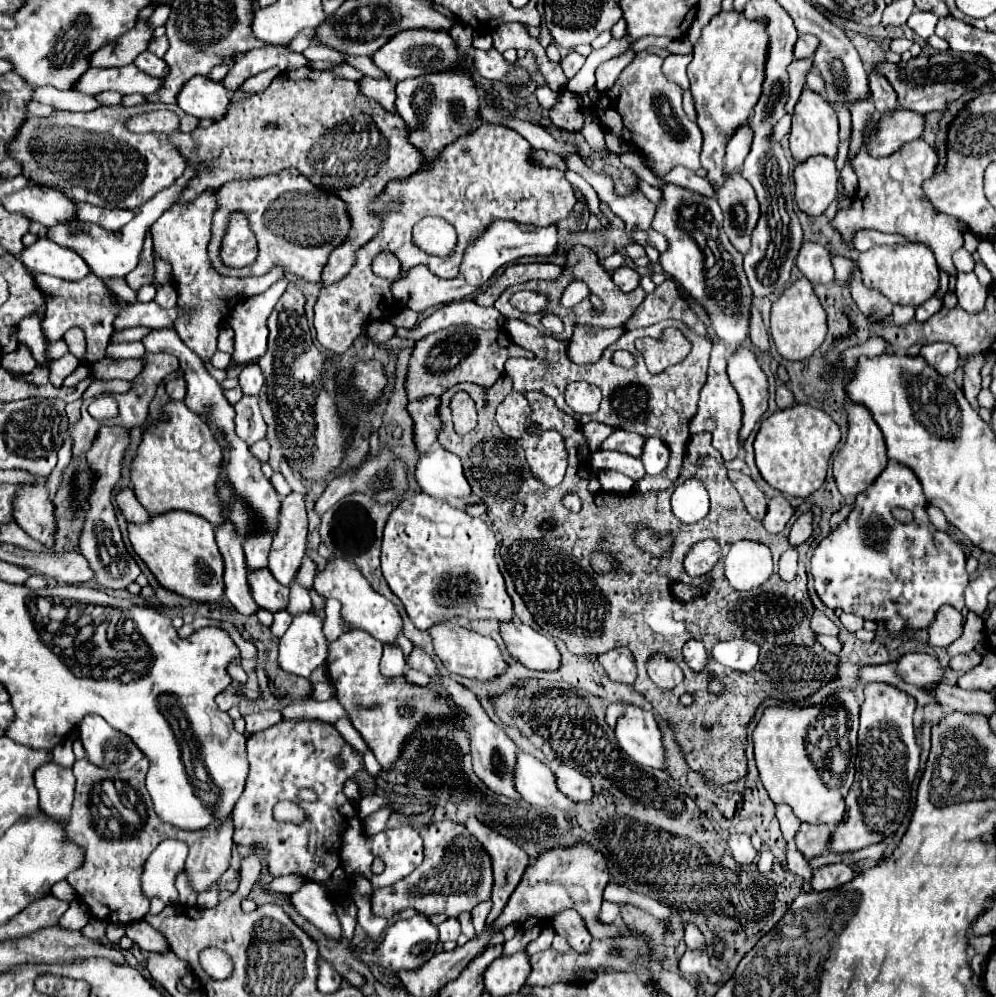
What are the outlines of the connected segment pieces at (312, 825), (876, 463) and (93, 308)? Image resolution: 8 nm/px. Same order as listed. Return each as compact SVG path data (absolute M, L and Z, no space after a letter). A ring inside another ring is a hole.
M280 720L268 730L250 734L248 756L248 784L232 812L234 842L266 848L270 854L268 868L274 876L298 872L308 880L320 882L334 898L332 890L344 892L356 872L364 874L374 888L380 888L398 882L422 864L424 844L410 826L366 836L362 822L356 816L350 818L350 800L342 794L342 784L362 768L362 756L342 740L332 724L320 720ZM336 758L342 760L342 766L336 764ZM300 788L312 788L318 798L314 802L298 800L296 792ZM278 800L296 802L306 812L304 824L276 822L272 808ZM376 856L386 864L382 874L370 870Z
M846 400L846 414L848 414L848 436L842 448L838 450L838 456L834 456L832 468L834 468L834 478L840 494L846 500L852 500L856 494L864 492L872 484L872 480L886 468L888 456L886 456L886 442L870 410L862 404Z
M93 273L77 282L64 282L60 278L44 276L44 274L34 274L34 278L38 286L42 286L44 290L48 290L48 294L52 294L52 298L48 298L48 314L42 322L42 330L44 330L42 334L48 340L60 340L68 328L80 326L84 328L86 342L88 342L86 360L88 362L102 360L106 356L106 346L110 342L114 320L124 308L128 308L128 304L124 304L122 300L116 300L108 292L104 282Z

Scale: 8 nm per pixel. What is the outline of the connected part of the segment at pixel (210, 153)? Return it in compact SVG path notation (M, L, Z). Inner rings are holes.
M308 66L288 72L288 74L278 74L270 86L262 92L246 100L242 106L232 106L228 114L212 124L210 128L196 128L194 132L182 132L180 130L180 120L172 110L158 110L158 112L142 112L138 116L130 116L124 122L126 130L134 134L166 134L170 144L178 148L178 152L186 158L188 166L202 166L202 174L194 176L184 192L180 194L182 202L176 200L176 204L190 204L202 194L204 190L216 190L226 182L232 180L250 180L250 178L262 178L268 174L278 174L286 168L296 168L306 180L310 180L316 188L322 188L326 192L332 192L336 198L340 198L348 206L348 216L350 216L350 226L352 226L352 236L346 238L338 248L334 248L328 256L328 264L322 270L320 284L330 286L344 278L348 270L352 268L354 262L354 250L356 246L362 246L376 234L376 218L370 218L368 214L368 202L380 194L384 188L384 182L392 178L404 178L408 174L414 174L422 162L424 154L420 148L416 148L408 138L412 134L412 128L404 126L404 122L398 116L388 114L382 110L376 102L368 102L366 98L360 98L356 90L356 82L344 80L336 74L322 72L322 70L312 70Z

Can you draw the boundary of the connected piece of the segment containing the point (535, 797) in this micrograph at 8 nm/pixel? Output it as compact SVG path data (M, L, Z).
M520 752L516 760L516 790L520 790L530 806L556 806L570 810L578 804L558 790L554 772L544 762L524 752Z

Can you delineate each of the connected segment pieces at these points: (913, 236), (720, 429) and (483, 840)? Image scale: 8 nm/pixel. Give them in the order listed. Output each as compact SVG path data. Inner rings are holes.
M922 139L915 140L911 143L905 144L897 152L893 153L886 158L870 158L866 154L866 148L862 146L858 156L852 160L852 166L858 174L858 192L854 194L854 200L852 200L852 206L850 210L846 210L846 214L836 214L830 224L850 242L852 240L852 232L858 230L858 228L874 228L874 230L880 230L880 232L888 232L888 234L900 234L900 236L906 236L914 242L924 242L928 244L934 254L936 254L936 260L938 260L938 266L942 272L954 276L956 274L956 268L952 264L952 254L962 248L964 240L962 240L962 232L966 228L960 228L960 220L952 218L952 216L946 216L942 212L936 212L936 208L932 208L932 204L924 198L924 192L922 192L922 182L926 178L930 178L934 174L934 168L936 168L936 152L932 146L928 146Z
M722 342L713 343L710 352L710 368L708 368L708 380L700 392L700 402L698 402L698 414L694 416L692 430L696 432L710 432L712 434L712 446L718 448L724 456L724 460L736 458L740 444L738 444L738 430L740 430L740 400L726 376L726 346Z
M470 818L470 820L466 822L466 826L468 826L468 832L482 844L482 848L488 852L488 856L490 856L490 860L492 860L492 872L494 872L492 902L494 902L494 906L492 906L492 910L490 910L490 914L487 916L485 927L489 928L486 930L490 932L490 944L502 944L505 942L503 933L497 929L493 929L493 924L496 918L502 914L502 908L506 906L510 894L512 894L514 888L518 886L518 882L520 882L520 878L522 878L522 874L524 874L524 870L526 870L526 866L528 866L530 860L528 860L526 852L524 852L518 844L514 844L512 840L508 840L508 838L500 836L498 832L490 830L490 828L484 826L482 822L478 822L476 818Z

